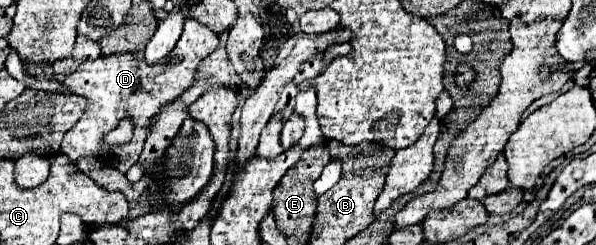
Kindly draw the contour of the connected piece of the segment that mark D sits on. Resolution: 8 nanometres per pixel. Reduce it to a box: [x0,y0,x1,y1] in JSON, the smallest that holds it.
[24,17,220,173]

